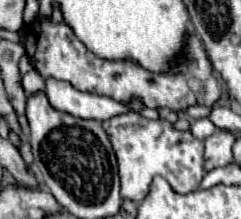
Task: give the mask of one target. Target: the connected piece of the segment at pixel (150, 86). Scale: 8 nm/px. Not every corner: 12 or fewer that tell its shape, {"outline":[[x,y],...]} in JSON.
{"outline":[[36,18],[24,48],[44,78],[148,108],[214,106],[200,40],[154,74],[92,54],[64,22]]}

